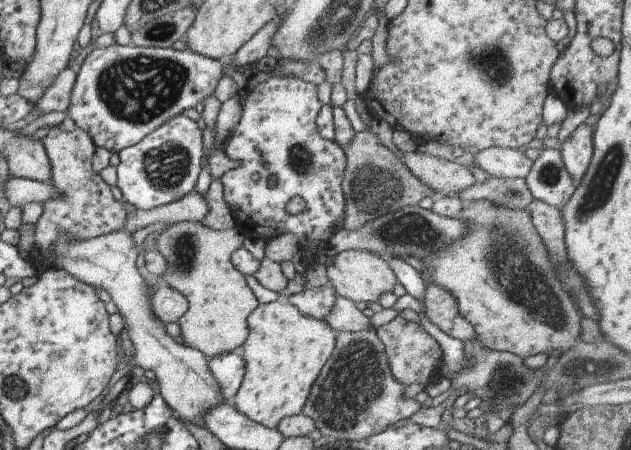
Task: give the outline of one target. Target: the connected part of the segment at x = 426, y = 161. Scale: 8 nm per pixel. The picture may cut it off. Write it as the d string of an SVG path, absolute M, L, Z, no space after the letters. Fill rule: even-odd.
M416 149L414 152L401 152L402 163L407 170L422 184L436 192L436 195L458 195L467 186L474 183L474 178L462 165L439 157L424 155Z

